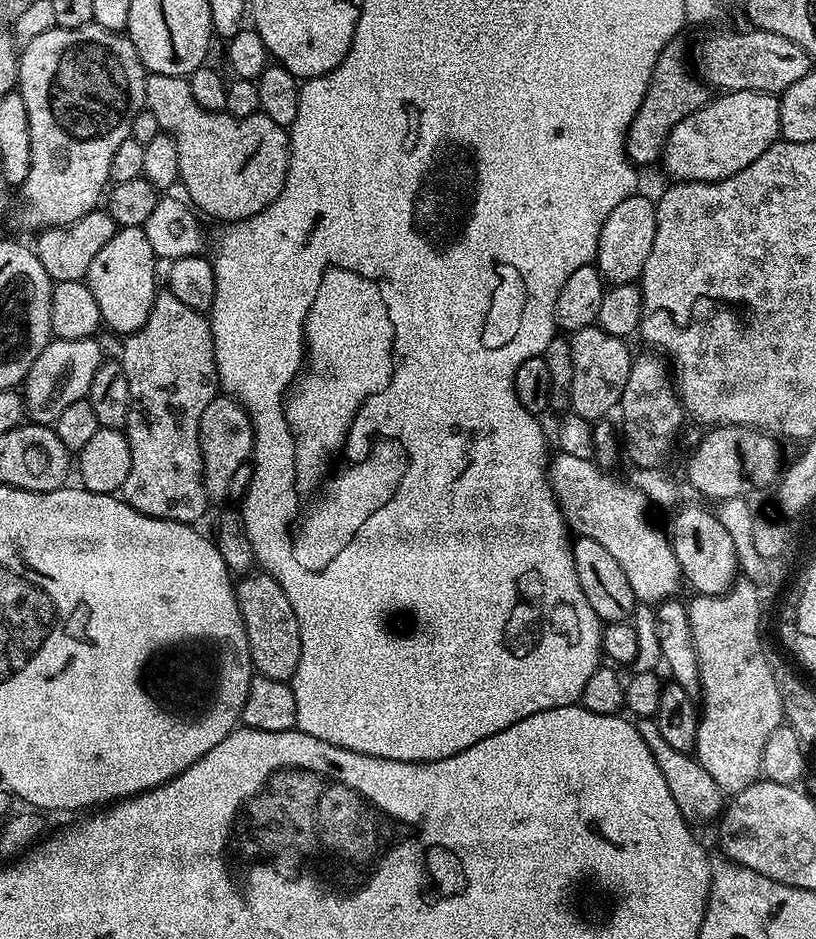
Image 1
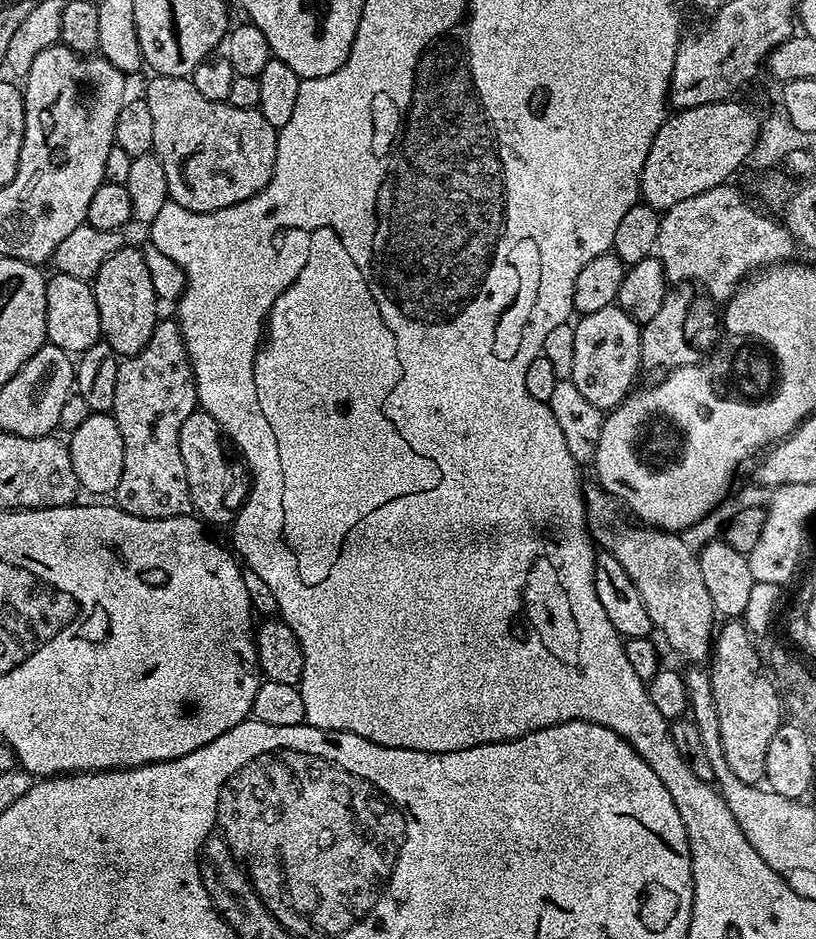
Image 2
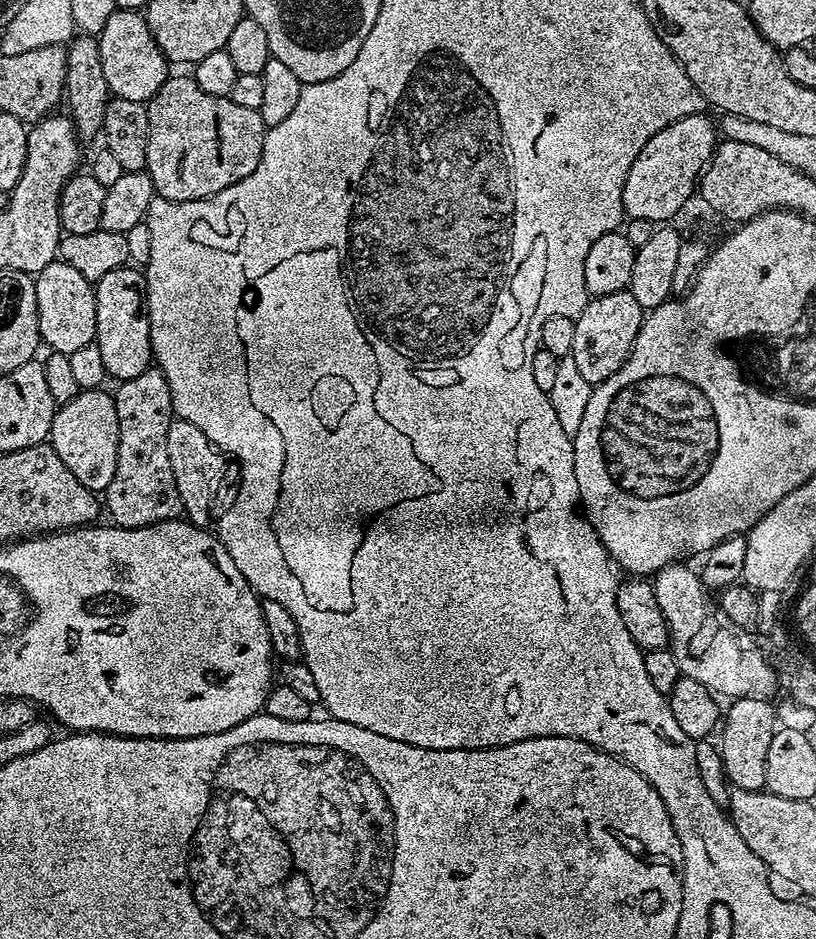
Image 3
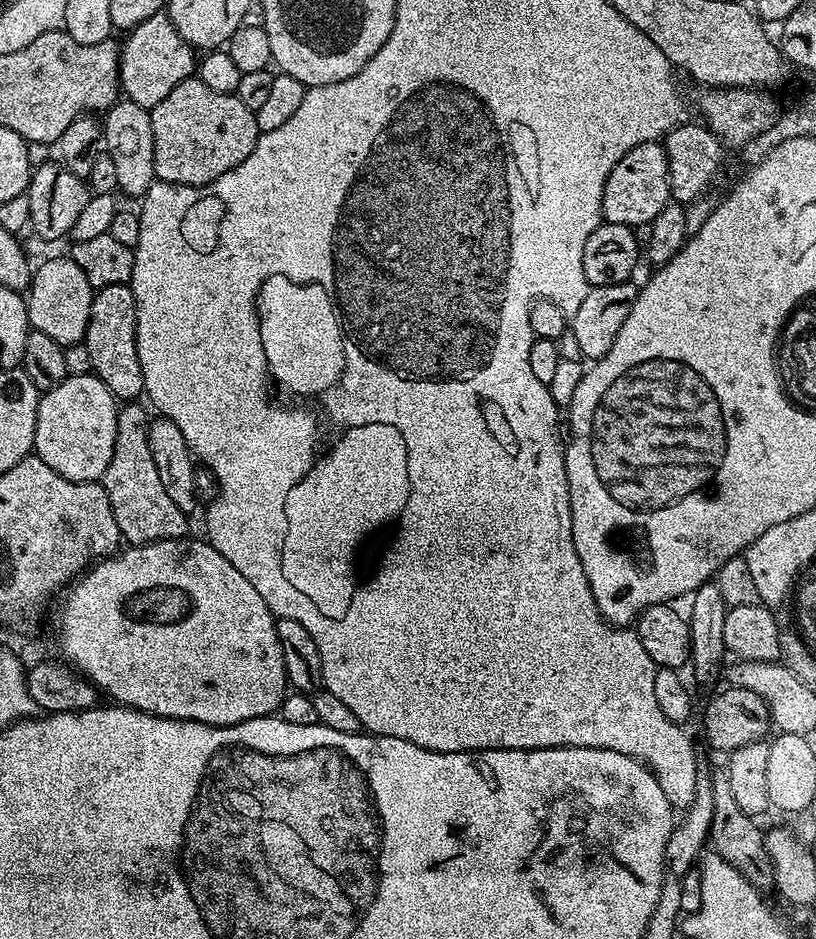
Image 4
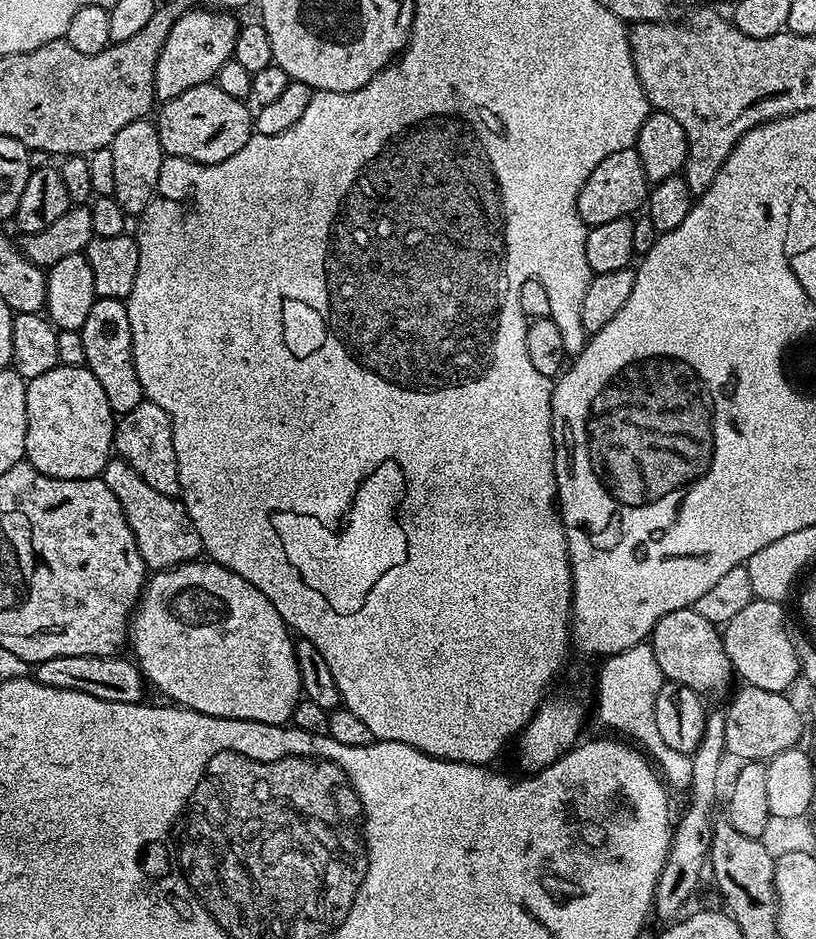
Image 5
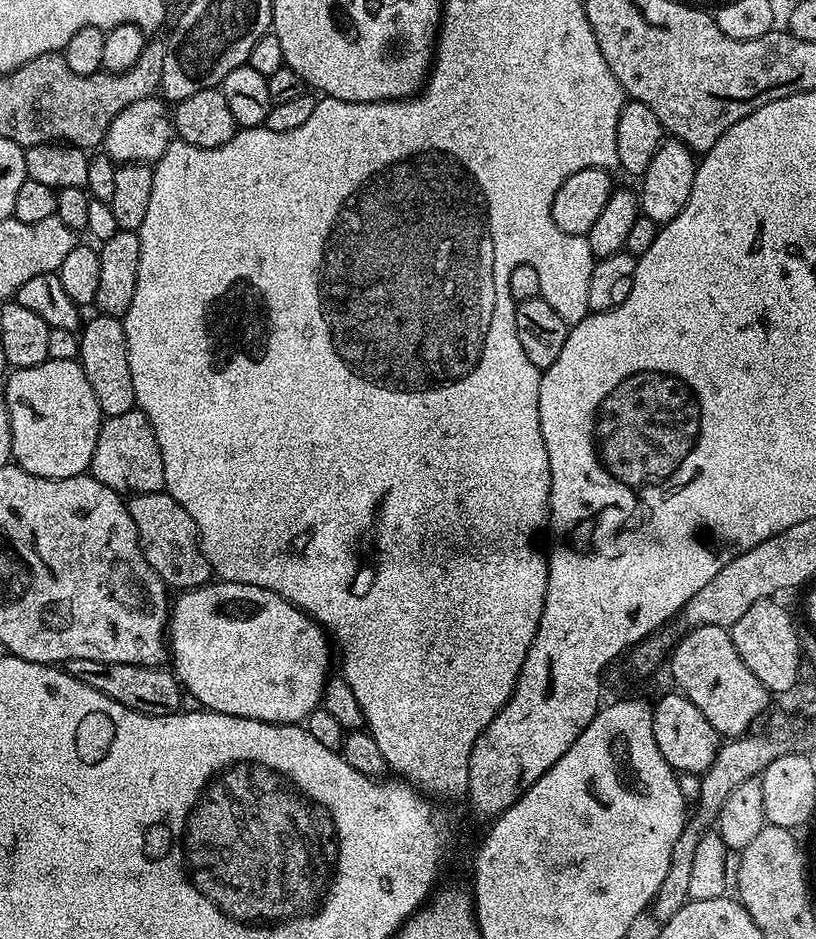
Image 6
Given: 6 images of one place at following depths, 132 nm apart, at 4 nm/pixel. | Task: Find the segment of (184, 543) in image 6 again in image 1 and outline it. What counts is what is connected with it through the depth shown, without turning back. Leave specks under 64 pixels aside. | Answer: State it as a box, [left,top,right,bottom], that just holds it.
[118,290,218,525]

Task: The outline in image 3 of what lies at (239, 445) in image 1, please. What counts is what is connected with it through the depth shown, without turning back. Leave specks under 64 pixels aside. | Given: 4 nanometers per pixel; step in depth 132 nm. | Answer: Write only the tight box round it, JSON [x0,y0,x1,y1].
[166,419,225,525]

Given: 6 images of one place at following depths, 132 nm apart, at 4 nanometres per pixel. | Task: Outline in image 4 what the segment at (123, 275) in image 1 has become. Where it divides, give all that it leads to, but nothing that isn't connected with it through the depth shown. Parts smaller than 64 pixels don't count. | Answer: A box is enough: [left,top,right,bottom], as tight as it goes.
[82,284,145,402]

